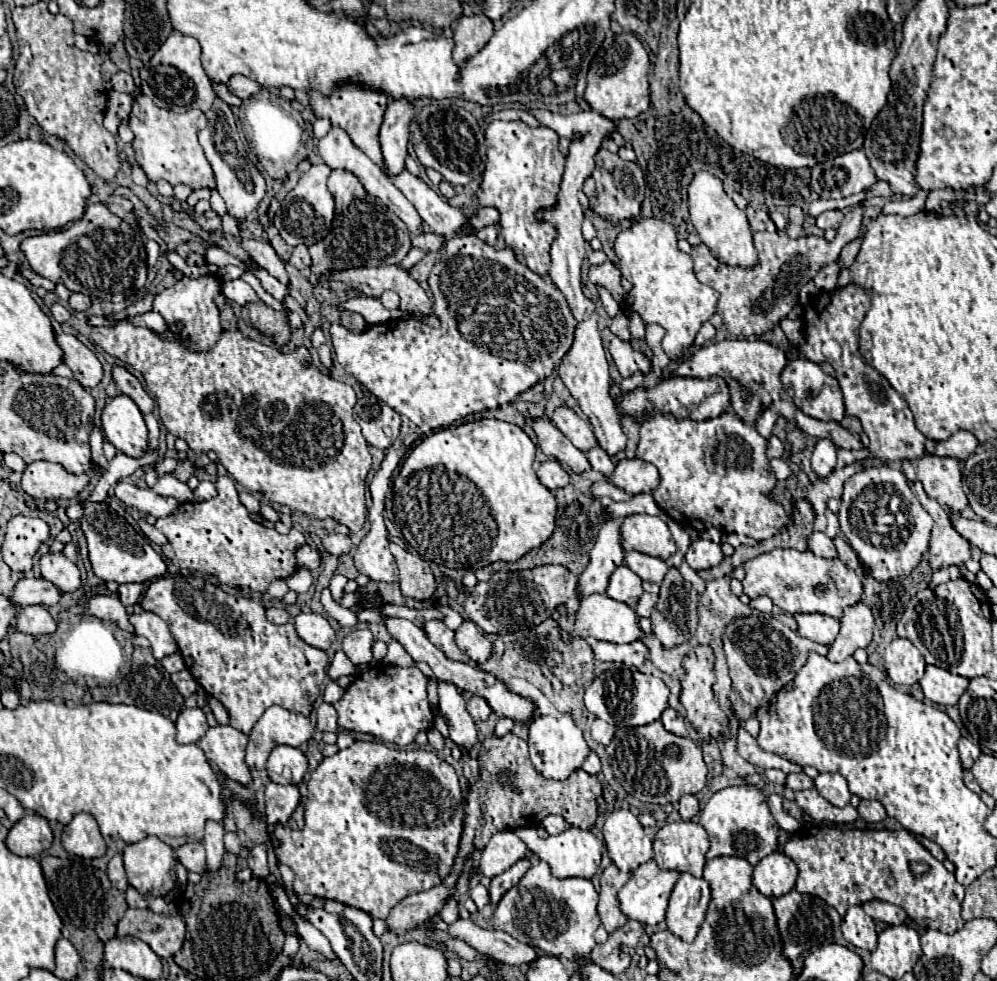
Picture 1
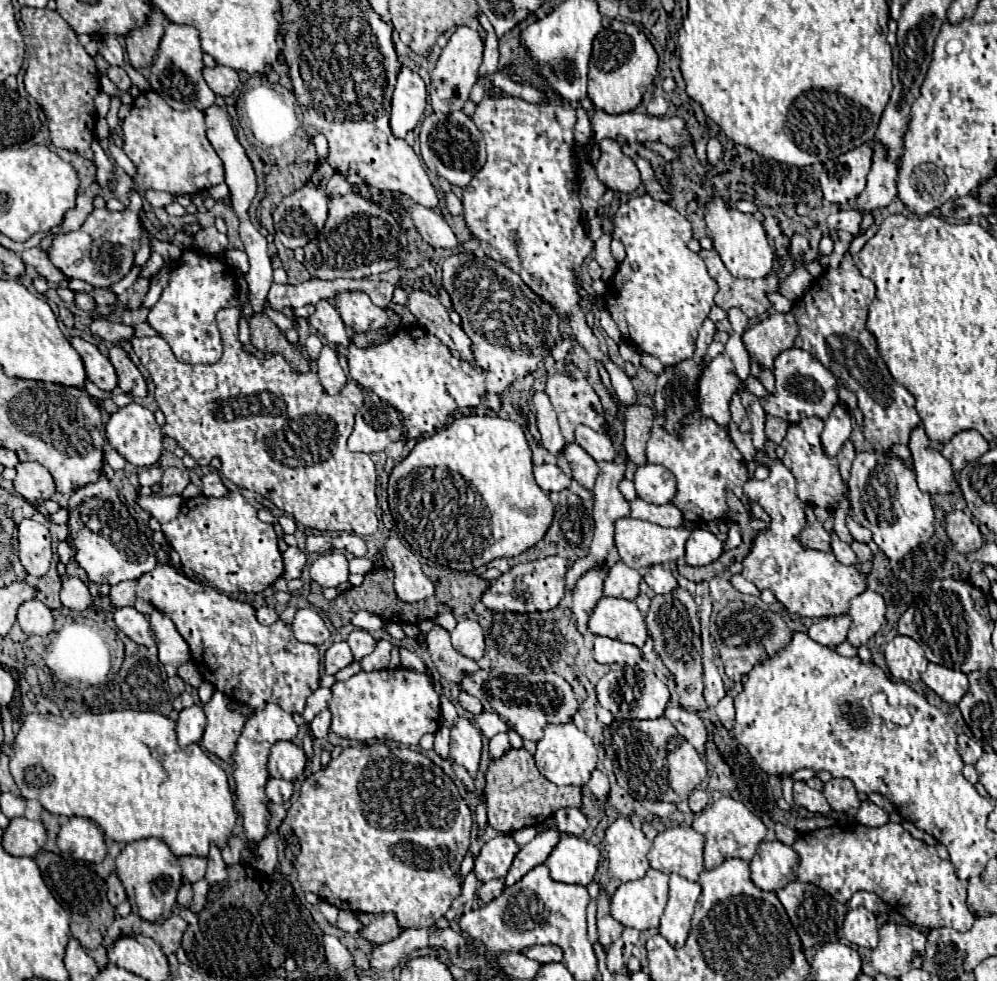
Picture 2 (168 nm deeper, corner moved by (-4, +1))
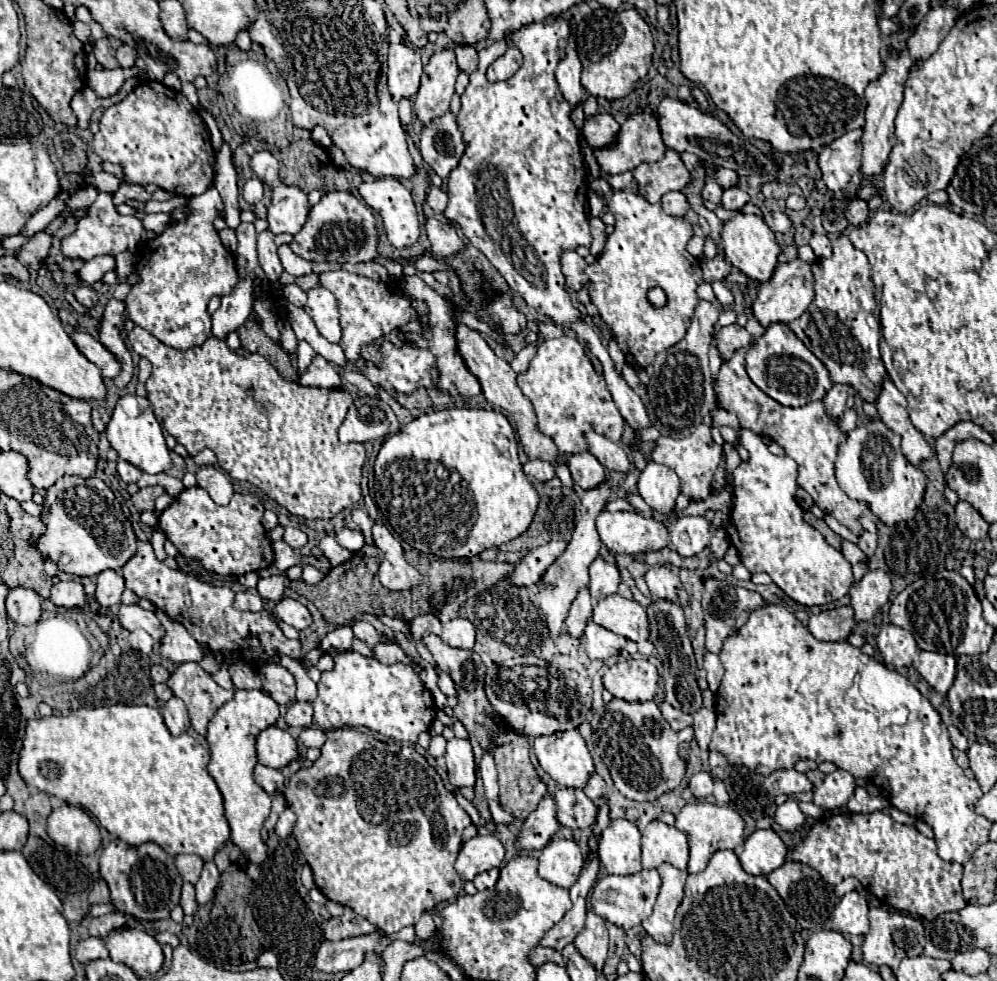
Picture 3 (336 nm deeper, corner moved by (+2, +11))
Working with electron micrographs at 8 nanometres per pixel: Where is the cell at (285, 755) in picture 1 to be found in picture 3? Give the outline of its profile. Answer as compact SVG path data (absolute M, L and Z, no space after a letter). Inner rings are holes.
M277 725L263 729L257 735L257 759L261 765L271 769L283 769L297 757L295 739Z

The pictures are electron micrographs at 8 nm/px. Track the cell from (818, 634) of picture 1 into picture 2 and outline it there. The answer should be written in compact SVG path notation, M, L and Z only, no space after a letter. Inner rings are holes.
M839 615L839 617L825 617L817 623L813 623L809 627L809 637L821 645L839 645L845 641L847 637L847 631L849 631L849 625L851 625L851 619L849 615Z

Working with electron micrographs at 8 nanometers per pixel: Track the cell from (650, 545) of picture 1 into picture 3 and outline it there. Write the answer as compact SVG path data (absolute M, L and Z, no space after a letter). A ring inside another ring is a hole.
M631 511L599 513L597 531L603 545L611 553L639 555L659 551L669 541L669 529L663 523L655 519L645 519L639 513Z

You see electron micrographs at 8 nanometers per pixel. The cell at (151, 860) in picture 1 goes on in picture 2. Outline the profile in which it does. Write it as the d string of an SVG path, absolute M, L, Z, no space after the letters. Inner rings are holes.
M141 839L129 843L117 857L117 875L127 889L127 897L137 905L139 915L147 921L163 921L171 915L171 905L175 903L177 889L181 885L181 865L179 859L169 851L169 847L157 839Z

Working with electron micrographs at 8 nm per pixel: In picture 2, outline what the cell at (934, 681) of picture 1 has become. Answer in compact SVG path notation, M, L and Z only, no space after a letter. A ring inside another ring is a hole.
M929 663L927 671L921 675L923 683L933 689L943 701L947 703L959 703L961 697L967 693L969 683L967 683L967 675L961 671L953 671L949 667L943 665L935 665Z

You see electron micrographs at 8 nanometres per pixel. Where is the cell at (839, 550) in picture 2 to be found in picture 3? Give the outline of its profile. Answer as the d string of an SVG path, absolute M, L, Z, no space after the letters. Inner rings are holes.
M843 541L843 547L841 547L841 553L845 555L845 559L849 561L849 563L861 563L861 561L865 561L867 557L865 557L865 553L857 547L857 545L853 545L853 543L849 543L849 541Z

